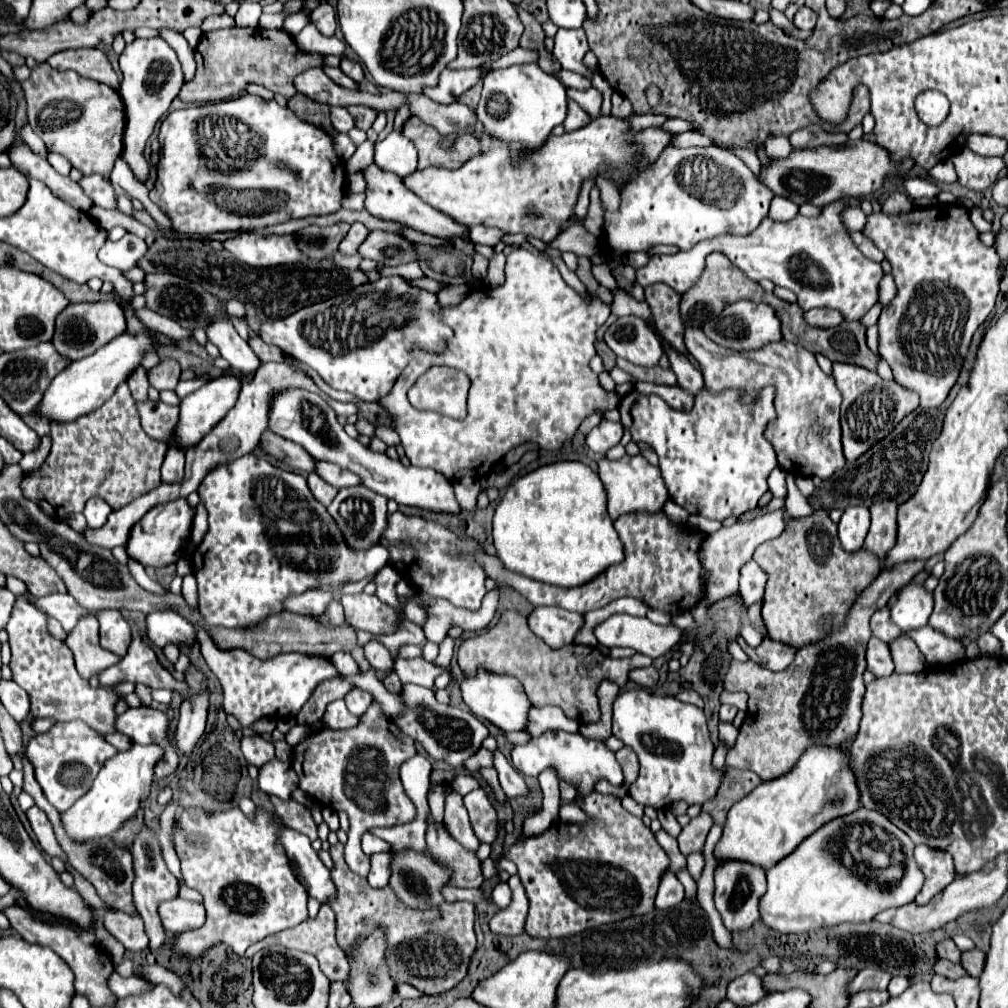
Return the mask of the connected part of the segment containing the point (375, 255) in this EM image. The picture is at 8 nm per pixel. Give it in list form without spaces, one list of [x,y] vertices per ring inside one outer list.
[[[369,232],[365,242],[357,250],[359,256],[371,258],[379,262],[381,266],[399,266],[403,262],[413,260],[413,250],[411,244],[401,238],[399,234],[389,234],[389,232]]]

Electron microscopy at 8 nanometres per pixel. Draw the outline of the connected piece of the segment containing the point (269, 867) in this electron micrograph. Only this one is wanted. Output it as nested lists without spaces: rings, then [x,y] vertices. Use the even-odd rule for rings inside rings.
[[[187,808],[179,816],[179,826],[173,834],[175,852],[181,860],[181,870],[185,884],[205,898],[206,922],[201,929],[185,931],[174,936],[173,951],[175,954],[185,956],[201,956],[207,948],[211,948],[217,942],[223,942],[231,946],[231,950],[237,956],[243,956],[245,950],[279,930],[297,926],[307,918],[307,890],[299,880],[295,878],[295,872],[291,864],[287,862],[287,856],[283,854],[283,848],[279,846],[279,824],[281,818],[273,812],[267,812],[263,808],[257,810],[257,818],[251,822],[239,808],[231,808],[227,812],[217,812],[209,816],[201,808]]]

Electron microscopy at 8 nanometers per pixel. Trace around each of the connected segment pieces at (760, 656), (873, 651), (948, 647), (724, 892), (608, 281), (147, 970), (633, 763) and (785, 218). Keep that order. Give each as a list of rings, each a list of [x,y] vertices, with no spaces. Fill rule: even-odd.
[[[741,636],[737,638],[737,642],[741,644],[741,648],[745,650],[745,654],[753,662],[757,662],[761,666],[767,666],[769,670],[783,670],[795,658],[795,648],[789,648],[785,644],[779,644],[779,642],[771,640],[771,638],[765,638],[761,642],[761,646],[757,646],[757,648],[751,648],[747,642],[743,642]]]
[[[871,638],[867,646],[867,670],[873,672],[877,678],[889,676],[895,670],[889,646],[885,642],[879,642],[877,638]]]
[[[929,626],[919,628],[919,630],[909,630],[903,634],[919,646],[919,650],[923,652],[923,656],[927,658],[927,662],[931,666],[947,664],[955,656],[965,654],[965,648],[961,646],[961,642],[947,642],[947,638],[943,638],[943,634],[935,634],[935,630],[931,630]]]
[[[723,860],[715,868],[715,906],[721,912],[723,924],[729,932],[745,930],[759,918],[759,900],[767,890],[765,870],[761,866],[741,862],[741,860]]]
[[[599,264],[599,266],[593,266],[593,274],[595,274],[595,278],[603,284],[603,286],[607,286],[607,288],[617,288],[617,282],[615,282],[615,278],[613,278],[613,274],[611,274],[611,270],[609,270],[609,266],[607,264]]]
[[[143,964],[136,966],[134,968],[134,975],[142,977],[145,980],[150,980],[150,982],[155,984],[165,984],[177,996],[186,987],[184,981],[176,973],[159,965]]]
[[[623,746],[619,752],[615,752],[615,756],[617,756],[617,762],[619,762],[621,768],[623,768],[625,782],[627,782],[627,784],[633,784],[635,778],[637,778],[637,774],[639,774],[639,760],[637,760],[637,754],[635,754],[631,748]]]
[[[775,196],[773,202],[771,202],[771,208],[769,208],[769,216],[775,220],[775,222],[789,222],[797,216],[797,206],[787,200],[787,198],[779,198]]]

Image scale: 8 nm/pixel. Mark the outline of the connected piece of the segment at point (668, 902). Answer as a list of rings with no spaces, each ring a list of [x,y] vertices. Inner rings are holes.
[[[667,868],[661,876],[661,882],[659,882],[659,892],[657,892],[655,906],[665,910],[667,906],[677,906],[681,900],[683,900],[683,886],[677,880],[677,876]]]

